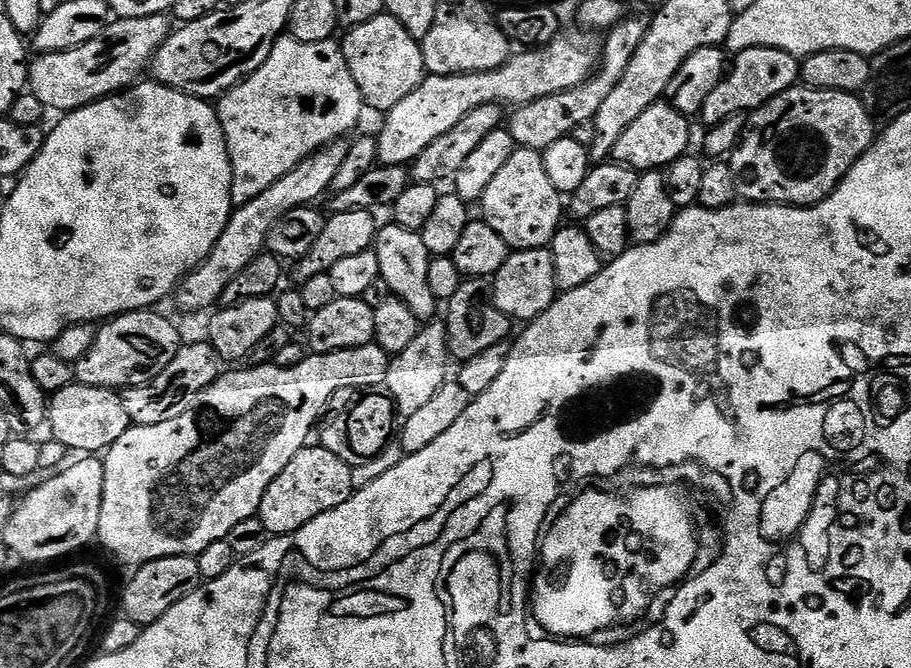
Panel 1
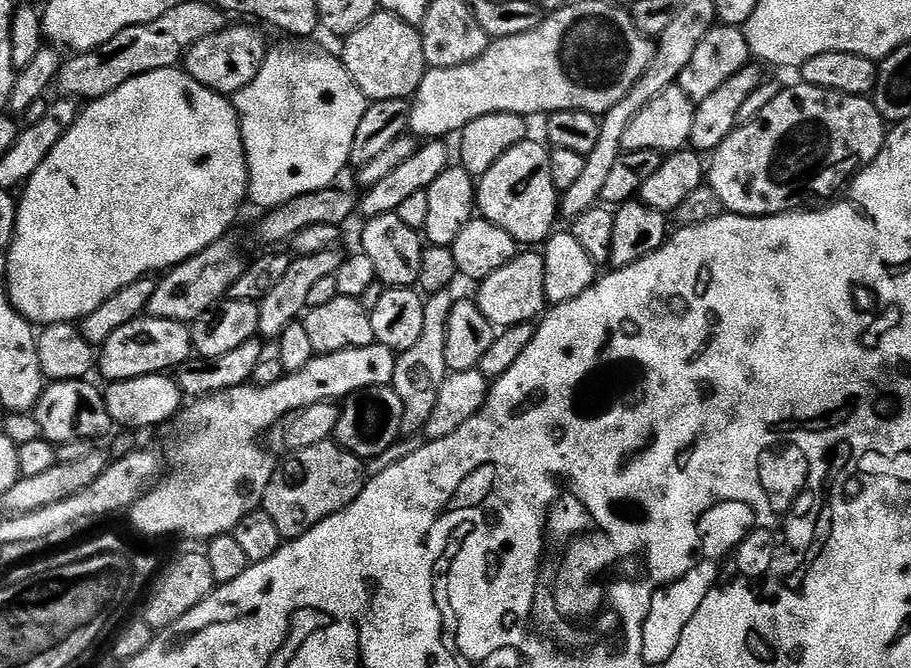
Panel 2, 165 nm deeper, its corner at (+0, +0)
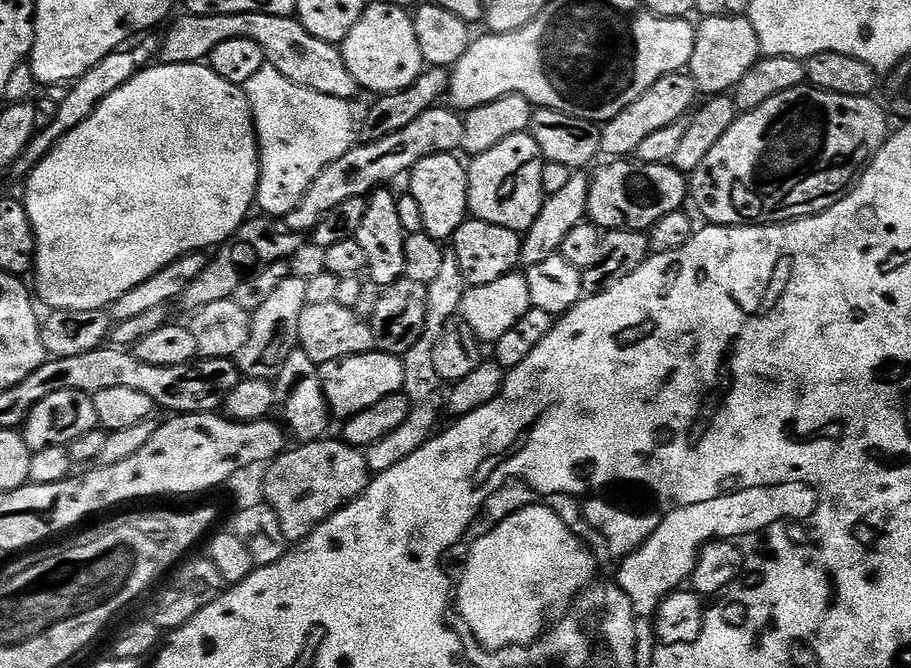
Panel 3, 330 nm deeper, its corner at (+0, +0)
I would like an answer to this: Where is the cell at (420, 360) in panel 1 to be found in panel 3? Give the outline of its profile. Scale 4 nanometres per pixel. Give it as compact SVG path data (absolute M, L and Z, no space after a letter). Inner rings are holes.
M451 250L445 251L444 261L434 282L428 285L428 313L426 314L426 330L414 346L402 357L404 362L404 392L410 402L410 414L408 420L394 434L382 438L382 442L371 444L366 450L368 457L368 471L379 474L398 466L398 462L406 462L410 454L423 446L427 440L431 440L437 431L436 423L440 415L446 412L446 382L438 374L434 367L434 346L438 346L438 338L446 326L448 320L453 319L460 311L460 303L466 291L466 285L462 278L462 270L458 270L456 255Z

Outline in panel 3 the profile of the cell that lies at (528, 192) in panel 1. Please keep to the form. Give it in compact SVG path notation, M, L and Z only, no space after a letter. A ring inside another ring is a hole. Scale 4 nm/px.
M519 132L506 142L498 142L494 150L471 157L468 170L468 210L475 219L494 222L521 234L528 232L538 218L545 202L542 170L546 161L538 142L528 132Z

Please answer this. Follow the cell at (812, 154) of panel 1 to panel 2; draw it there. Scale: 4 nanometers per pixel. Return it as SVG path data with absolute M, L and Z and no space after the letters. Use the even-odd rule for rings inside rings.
M796 82L793 88L781 87L776 93L776 97L752 120L733 128L731 134L716 147L715 152L711 153L710 159L706 164L706 184L714 190L714 194L720 200L721 209L727 210L733 216L776 216L789 207L788 196L792 200L800 200L803 196L808 196L813 192L820 199L820 202L829 199L828 192L832 192L839 186L840 180L851 181L854 173L861 166L871 164L872 159L884 149L884 138L886 135L886 122L878 114L875 104L866 96L855 96L854 94L842 94L838 90L826 90L818 86L810 86L803 82Z

